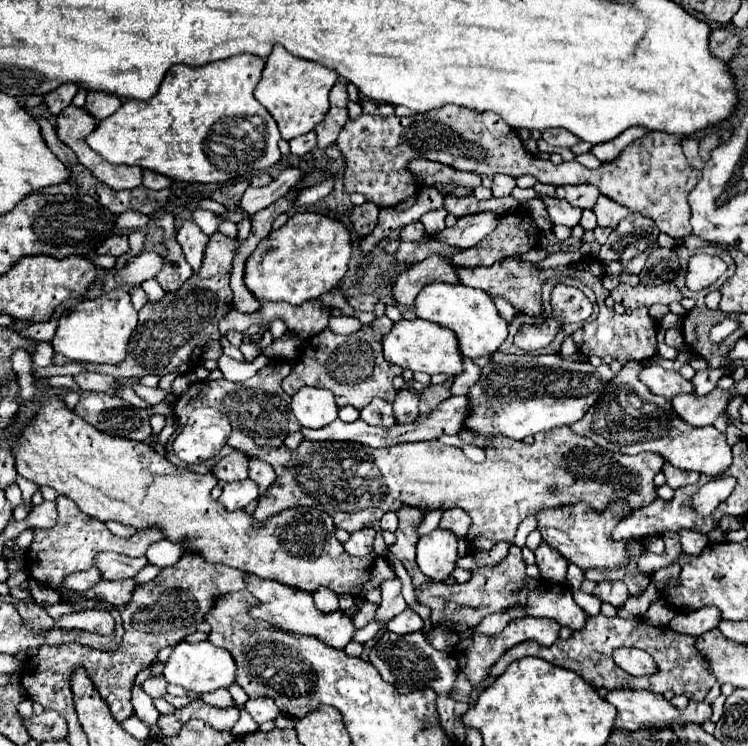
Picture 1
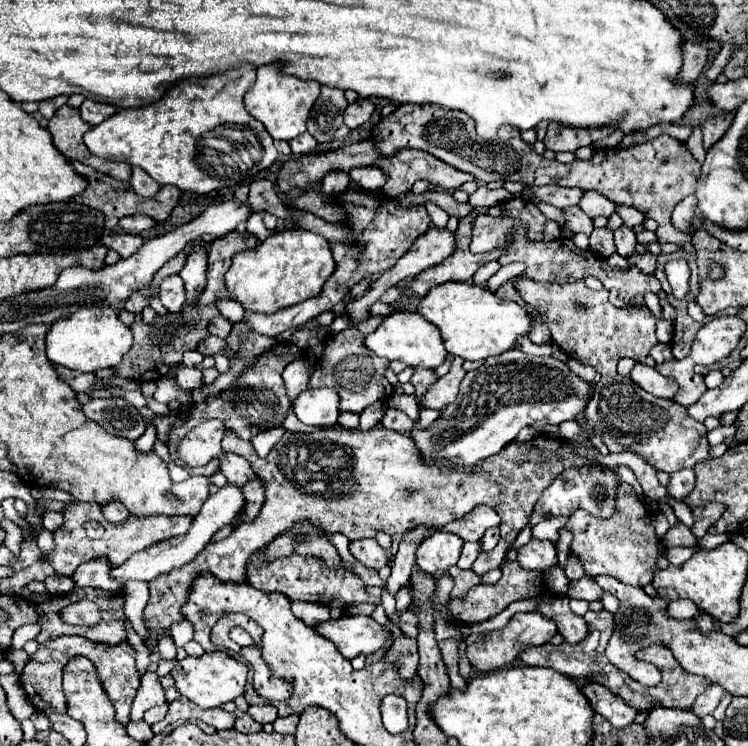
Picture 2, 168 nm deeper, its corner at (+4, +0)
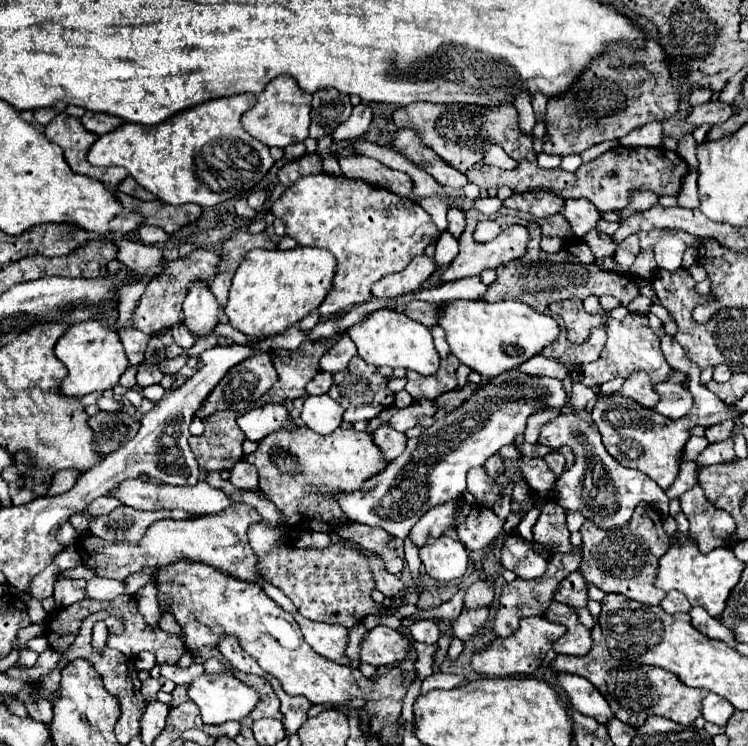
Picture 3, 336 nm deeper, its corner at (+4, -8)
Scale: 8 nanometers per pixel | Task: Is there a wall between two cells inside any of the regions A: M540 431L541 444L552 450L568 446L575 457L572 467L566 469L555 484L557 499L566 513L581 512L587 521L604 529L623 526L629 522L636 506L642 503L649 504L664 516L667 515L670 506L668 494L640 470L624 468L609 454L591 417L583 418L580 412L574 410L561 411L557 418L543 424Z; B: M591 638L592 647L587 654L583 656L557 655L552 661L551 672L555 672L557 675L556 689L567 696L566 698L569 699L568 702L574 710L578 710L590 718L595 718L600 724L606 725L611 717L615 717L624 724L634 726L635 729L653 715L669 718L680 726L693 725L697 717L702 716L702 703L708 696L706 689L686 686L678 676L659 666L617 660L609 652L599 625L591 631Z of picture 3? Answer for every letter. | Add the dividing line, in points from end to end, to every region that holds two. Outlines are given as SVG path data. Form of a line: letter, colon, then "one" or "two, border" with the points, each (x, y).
A: one
B: two, border (555, 672), (557, 670), (575, 673), (584, 677), (608, 703), (613, 716)

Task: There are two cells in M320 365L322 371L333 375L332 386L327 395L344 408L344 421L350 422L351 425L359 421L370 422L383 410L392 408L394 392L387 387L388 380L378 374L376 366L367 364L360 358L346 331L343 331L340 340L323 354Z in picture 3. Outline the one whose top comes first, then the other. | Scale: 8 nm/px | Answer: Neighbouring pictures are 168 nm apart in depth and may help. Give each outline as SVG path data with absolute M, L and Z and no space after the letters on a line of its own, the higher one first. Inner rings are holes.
M346 331L342 332L340 340L320 358L322 371L335 374L346 370L349 361L358 355L353 341L350 341Z
M356 355L349 361L346 370L333 374L332 386L327 395L344 408L344 421L350 422L351 425L359 421L370 422L383 410L392 408L394 392L387 387L387 381L378 374L376 366L365 363L359 355Z

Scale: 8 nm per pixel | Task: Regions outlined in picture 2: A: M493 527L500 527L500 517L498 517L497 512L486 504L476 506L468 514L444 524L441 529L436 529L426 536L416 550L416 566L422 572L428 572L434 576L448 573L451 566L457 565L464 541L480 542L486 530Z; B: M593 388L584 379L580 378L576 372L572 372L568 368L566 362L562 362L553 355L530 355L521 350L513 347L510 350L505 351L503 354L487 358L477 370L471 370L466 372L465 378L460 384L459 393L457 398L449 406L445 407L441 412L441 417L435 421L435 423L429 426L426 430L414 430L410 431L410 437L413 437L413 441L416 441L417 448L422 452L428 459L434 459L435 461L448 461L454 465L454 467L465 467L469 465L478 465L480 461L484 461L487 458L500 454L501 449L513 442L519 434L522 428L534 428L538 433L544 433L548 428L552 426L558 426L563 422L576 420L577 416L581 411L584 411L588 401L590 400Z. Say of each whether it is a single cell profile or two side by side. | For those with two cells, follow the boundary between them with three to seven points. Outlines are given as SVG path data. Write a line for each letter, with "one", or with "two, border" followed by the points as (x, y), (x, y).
A: two, border (440, 530), (454, 533), (463, 541)
B: one

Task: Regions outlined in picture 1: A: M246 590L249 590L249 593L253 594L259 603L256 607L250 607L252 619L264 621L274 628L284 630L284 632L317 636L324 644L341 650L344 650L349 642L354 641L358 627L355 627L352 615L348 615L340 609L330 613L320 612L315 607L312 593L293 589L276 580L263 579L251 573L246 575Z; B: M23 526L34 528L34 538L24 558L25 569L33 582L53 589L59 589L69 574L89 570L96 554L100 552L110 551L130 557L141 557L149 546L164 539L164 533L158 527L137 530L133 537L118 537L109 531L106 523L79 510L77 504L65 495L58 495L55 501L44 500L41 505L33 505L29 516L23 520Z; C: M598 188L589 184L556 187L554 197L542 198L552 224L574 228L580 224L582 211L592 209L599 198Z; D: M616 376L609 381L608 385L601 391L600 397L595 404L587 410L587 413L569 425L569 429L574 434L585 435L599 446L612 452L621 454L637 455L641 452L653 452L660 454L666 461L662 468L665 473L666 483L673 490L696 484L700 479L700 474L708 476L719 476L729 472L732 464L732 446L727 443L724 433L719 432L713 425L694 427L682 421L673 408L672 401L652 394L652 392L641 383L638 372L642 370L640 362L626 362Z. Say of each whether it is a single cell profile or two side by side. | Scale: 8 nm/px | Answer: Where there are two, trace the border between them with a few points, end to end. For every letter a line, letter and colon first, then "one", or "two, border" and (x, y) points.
A: one
B: two, border (54, 501), (57, 511), (55, 523), (48, 528), (34, 529)
C: two, border (555, 196), (563, 198), (582, 210)
D: two, border (666, 463), (680, 469), (693, 470), (700, 473)

